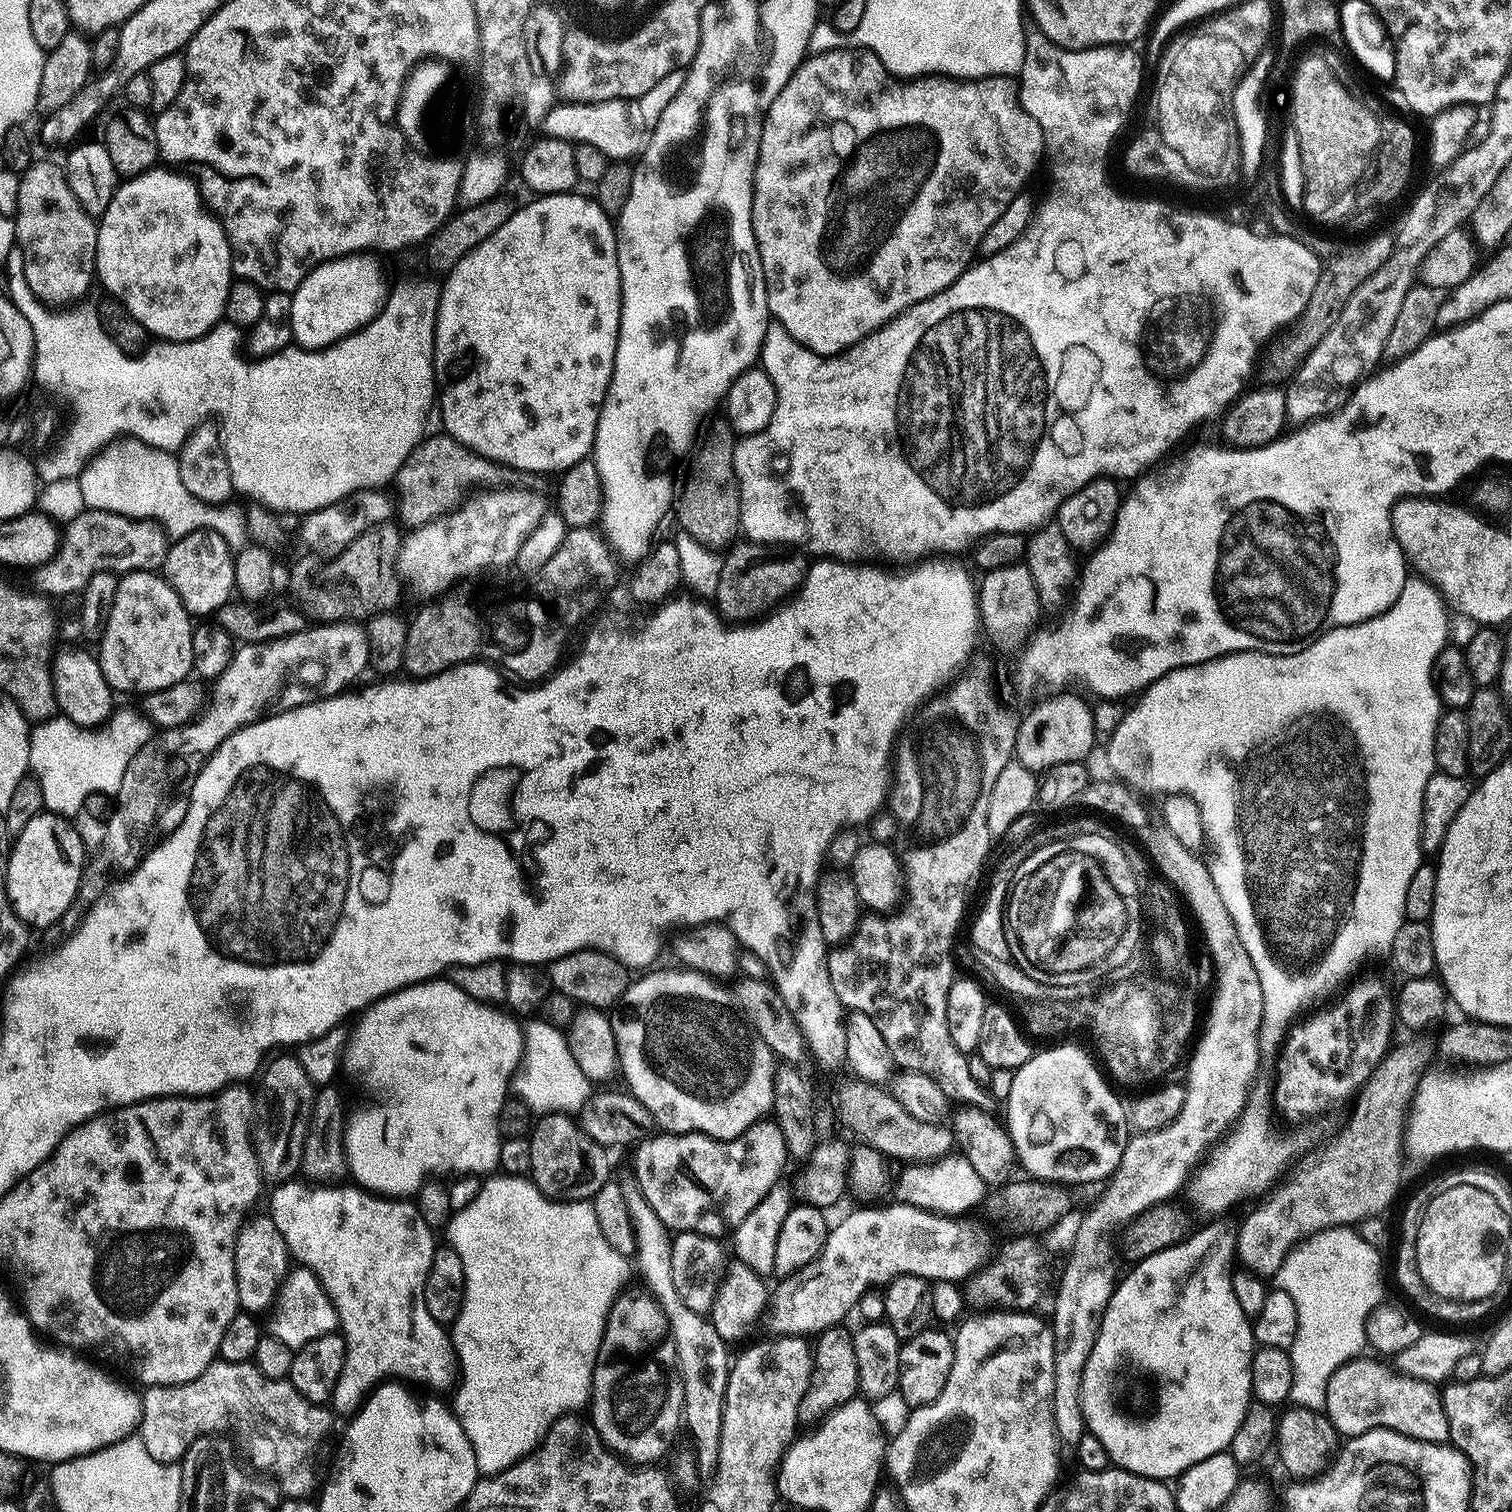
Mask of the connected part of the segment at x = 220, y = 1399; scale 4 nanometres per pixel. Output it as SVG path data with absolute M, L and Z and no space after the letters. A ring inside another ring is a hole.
M217 1358L208 1368L208 1376L198 1374L185 1384L145 1387L142 1399L144 1416L138 1435L158 1462L177 1463L199 1436L233 1432L244 1440L249 1458L276 1475L275 1487L285 1497L308 1498L317 1491L316 1463L332 1432L334 1413L331 1407L308 1400L291 1380L268 1377L252 1362L235 1364Z

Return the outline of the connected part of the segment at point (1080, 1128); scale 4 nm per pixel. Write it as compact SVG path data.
M1056 1044L1045 1052L1033 1051L1030 1062L1013 1071L1006 1101L1006 1127L1019 1167L1021 1164L1033 1180L1063 1186L1092 1184L1095 1180L1104 1182L1122 1162L1122 1154L1130 1139L1130 1116L1126 1104L1112 1093L1111 1086L1104 1081L1105 1073L1096 1069L1098 1064L1093 1053L1087 1050L1076 1044Z

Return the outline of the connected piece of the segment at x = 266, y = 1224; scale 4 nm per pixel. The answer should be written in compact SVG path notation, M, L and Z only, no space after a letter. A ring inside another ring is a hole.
M253 1215L240 1225L234 1246L234 1270L240 1307L245 1312L260 1314L273 1300L281 1281L290 1271L290 1253L282 1234L278 1234L278 1226L274 1226L271 1215Z

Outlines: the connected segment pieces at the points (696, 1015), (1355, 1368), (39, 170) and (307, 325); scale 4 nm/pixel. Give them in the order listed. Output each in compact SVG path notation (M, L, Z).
M648 970L629 983L624 996L619 1004L615 1005L610 1019L614 1038L616 1039L616 1055L618 1057L619 1071L624 1071L624 1080L627 1091L632 1093L646 1110L650 1110L655 1127L668 1134L682 1132L701 1132L704 1136L712 1136L715 1140L737 1140L744 1135L744 1131L759 1120L765 1119L772 1112L772 1099L774 1098L774 1074L776 1073L777 1057L773 1055L770 1046L758 1035L741 1015L741 1010L736 1001L732 999L731 991L723 988L723 983L717 982L711 976L705 976L703 972L691 970L679 970L680 972L656 972Z
M1380 1358L1347 1360L1326 1386L1323 1411L1341 1437L1351 1438L1375 1428L1389 1428L1415 1440L1443 1444L1448 1440L1444 1401L1437 1385L1383 1364Z
M37 159L27 170L20 173L18 186L18 210L14 218L16 225L15 247L19 248L24 259L24 273L30 290L46 304L54 302L65 305L77 300L91 284L96 276L96 230L97 221L86 215L78 198L74 198L74 190L70 190L68 180L64 177L63 167L52 160Z
M372 254L339 256L309 270L303 282L291 293L292 338L299 347L309 350L329 348L366 327L384 309L390 283L384 277L383 266L375 258Z

